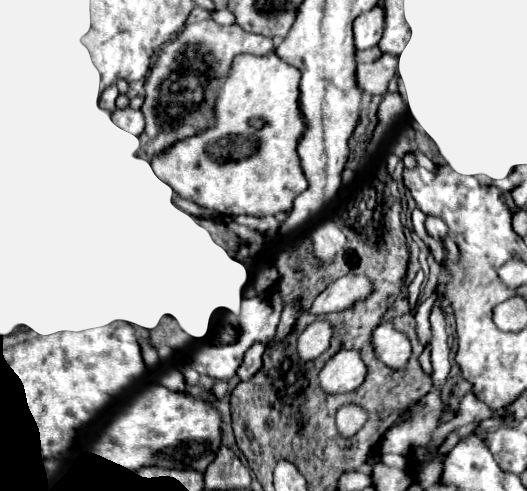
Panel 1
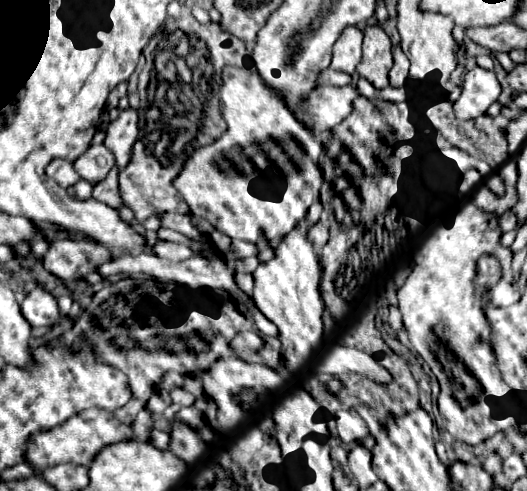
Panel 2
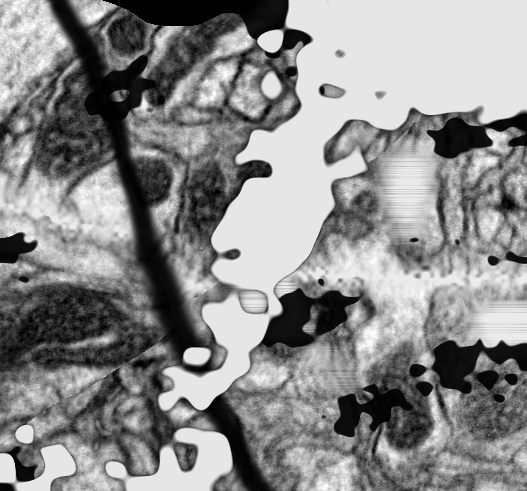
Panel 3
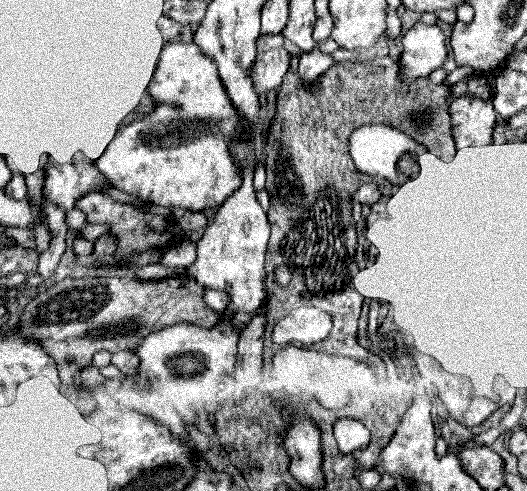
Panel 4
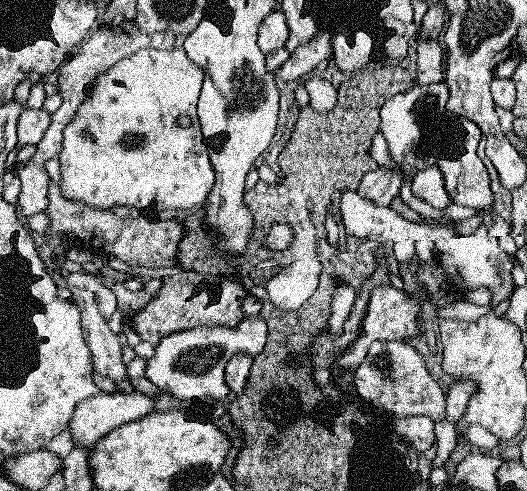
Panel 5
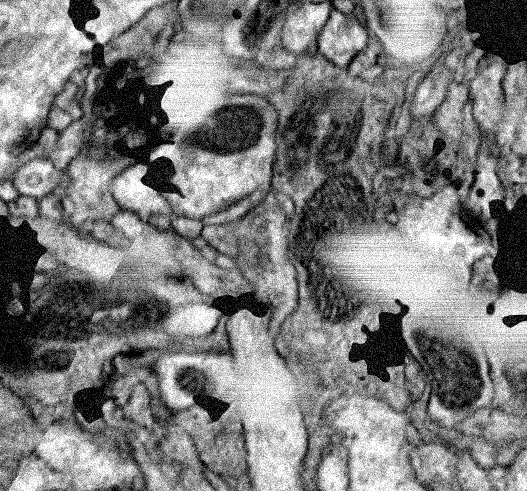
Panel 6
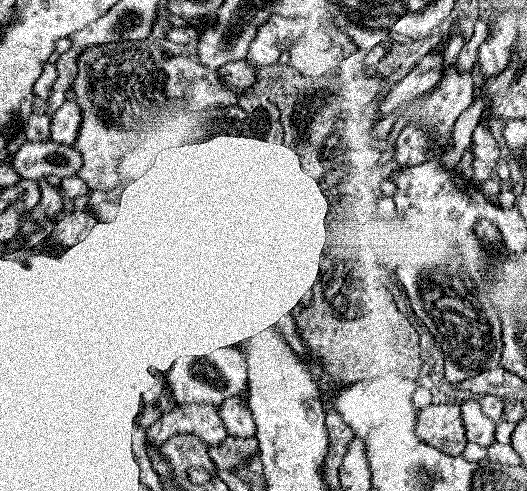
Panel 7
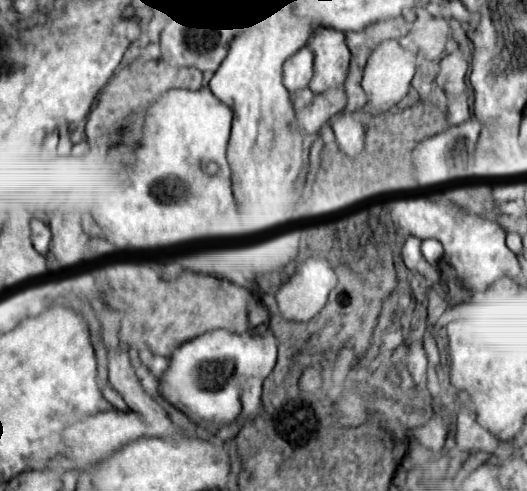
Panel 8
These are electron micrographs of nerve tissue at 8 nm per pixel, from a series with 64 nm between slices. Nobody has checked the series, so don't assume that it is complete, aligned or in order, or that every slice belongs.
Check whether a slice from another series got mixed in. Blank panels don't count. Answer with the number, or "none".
none

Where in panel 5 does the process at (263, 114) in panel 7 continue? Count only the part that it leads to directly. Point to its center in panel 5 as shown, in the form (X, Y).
(138, 156)

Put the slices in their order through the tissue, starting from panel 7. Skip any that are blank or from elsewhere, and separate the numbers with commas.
7, 6, 3, 2, 4, 1, 8, 5

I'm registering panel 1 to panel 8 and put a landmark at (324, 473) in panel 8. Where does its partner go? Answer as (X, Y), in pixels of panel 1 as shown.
(304, 436)

